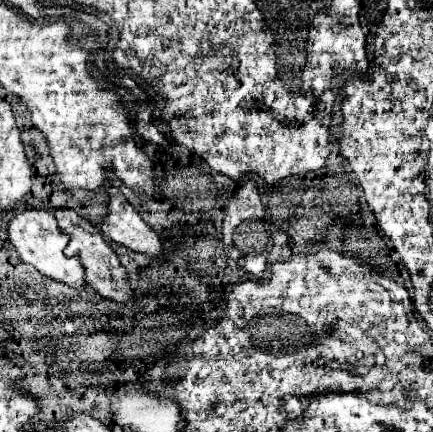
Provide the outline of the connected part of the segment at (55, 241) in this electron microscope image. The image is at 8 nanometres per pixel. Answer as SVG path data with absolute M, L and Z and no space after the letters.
M34 208L16 212L16 216L8 224L8 240L16 248L24 264L34 266L38 272L42 272L48 278L66 282L70 286L84 286L84 266L80 264L78 258L66 258L62 254L62 248L68 244L68 236L60 232L52 212L34 210Z

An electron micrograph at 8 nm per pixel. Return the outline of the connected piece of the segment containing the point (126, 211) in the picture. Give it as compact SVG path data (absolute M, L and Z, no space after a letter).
M122 192L108 198L108 214L102 220L100 230L106 238L134 252L142 252L146 256L162 254L162 238L146 222L142 222Z

